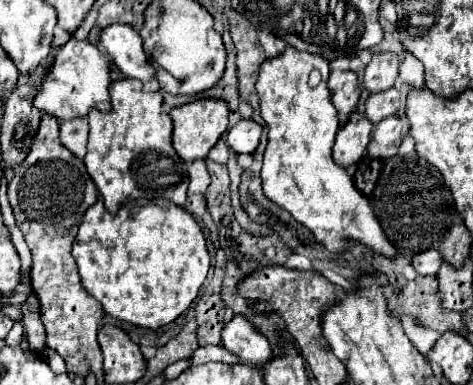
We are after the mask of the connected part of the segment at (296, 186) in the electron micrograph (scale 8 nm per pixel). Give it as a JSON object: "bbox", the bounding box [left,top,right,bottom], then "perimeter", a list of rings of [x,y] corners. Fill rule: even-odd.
{"bbox":[257,46,397,260],"perimeter":[[[287,46],[281,56],[263,62],[257,94],[261,118],[269,130],[269,144],[261,170],[265,196],[293,214],[299,224],[307,226],[313,238],[329,252],[343,254],[349,250],[347,242],[359,242],[393,260],[397,252],[387,236],[383,236],[383,228],[375,218],[367,196],[355,186],[353,176],[347,174],[343,166],[335,164],[331,156],[339,120],[337,110],[331,104],[327,80],[329,62],[321,56],[299,52],[293,46]],[[313,70],[321,72],[321,84],[317,88],[309,86],[309,74]]]}

